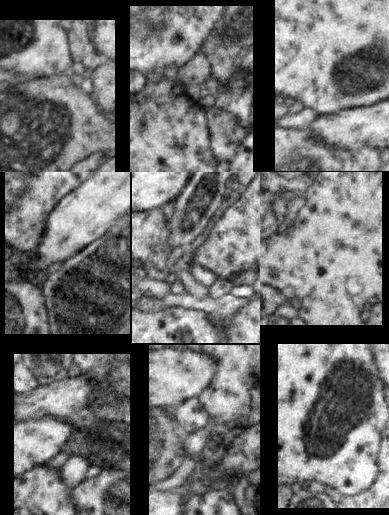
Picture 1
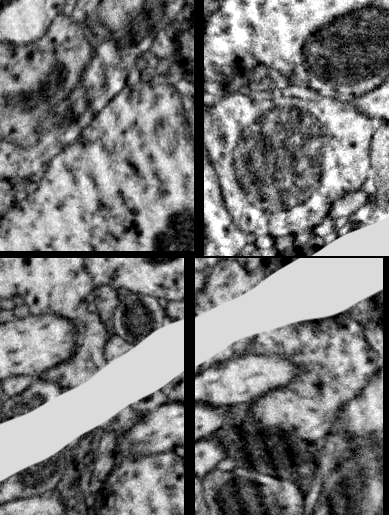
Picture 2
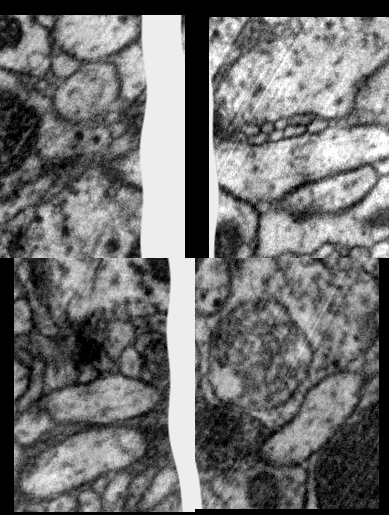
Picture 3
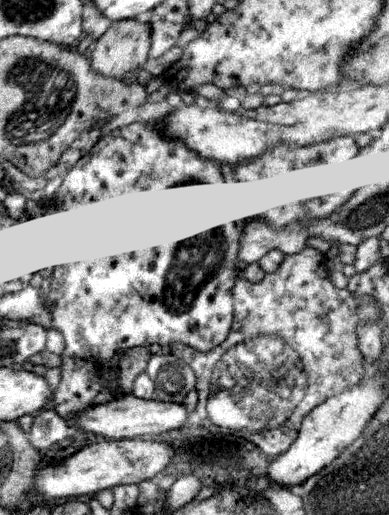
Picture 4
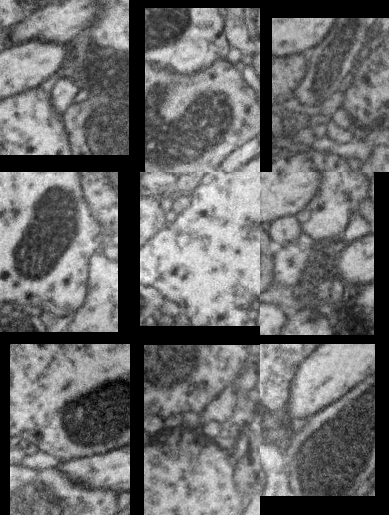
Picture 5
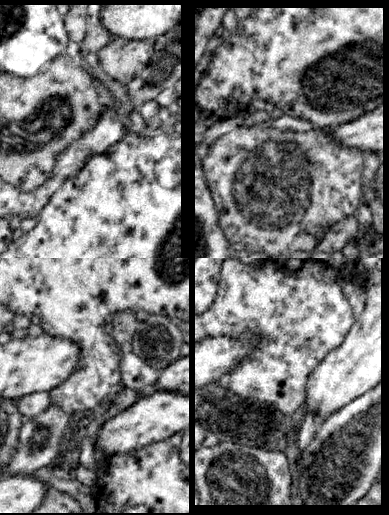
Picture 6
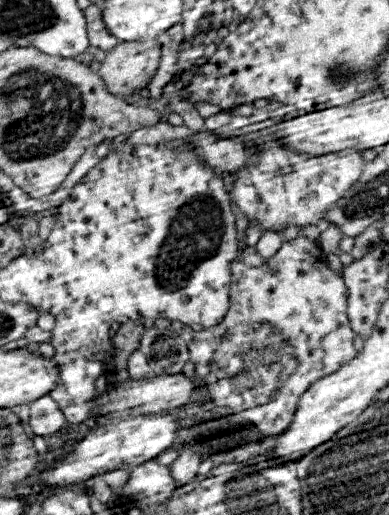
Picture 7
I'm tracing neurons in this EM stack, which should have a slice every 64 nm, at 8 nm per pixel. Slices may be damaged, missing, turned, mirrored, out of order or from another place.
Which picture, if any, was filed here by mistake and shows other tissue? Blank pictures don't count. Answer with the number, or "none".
none

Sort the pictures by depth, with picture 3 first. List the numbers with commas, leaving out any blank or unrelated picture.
3, 4, 7, 1, 5, 6, 2

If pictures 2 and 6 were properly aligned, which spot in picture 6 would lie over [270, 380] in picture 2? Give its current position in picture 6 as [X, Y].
[257, 348]

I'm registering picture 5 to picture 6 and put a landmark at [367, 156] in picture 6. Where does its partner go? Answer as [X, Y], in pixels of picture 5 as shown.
[124, 491]

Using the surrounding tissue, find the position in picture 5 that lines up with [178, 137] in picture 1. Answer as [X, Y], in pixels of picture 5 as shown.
[199, 477]

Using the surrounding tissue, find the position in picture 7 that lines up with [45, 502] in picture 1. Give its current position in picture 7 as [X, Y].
[161, 492]

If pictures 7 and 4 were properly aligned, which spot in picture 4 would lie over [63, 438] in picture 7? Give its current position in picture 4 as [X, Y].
[65, 447]

